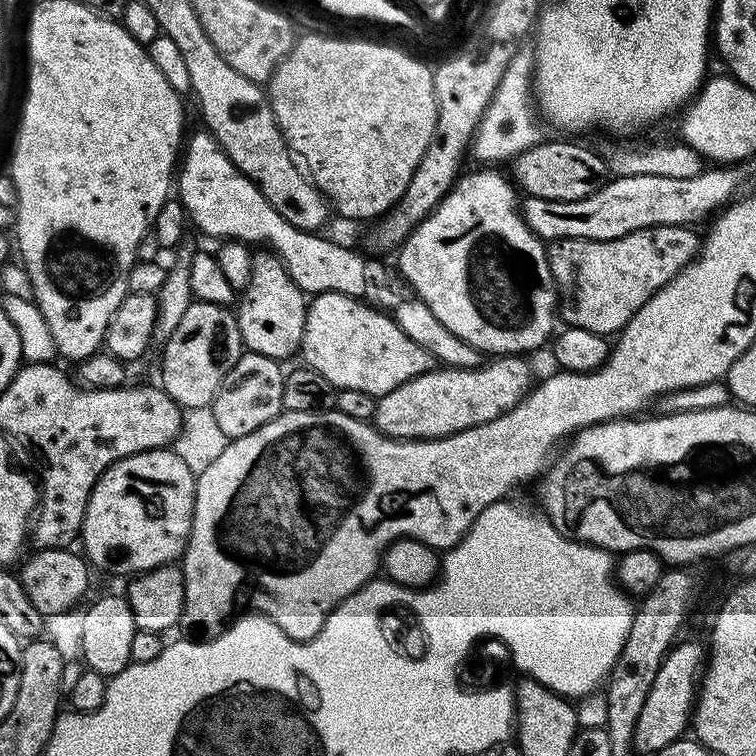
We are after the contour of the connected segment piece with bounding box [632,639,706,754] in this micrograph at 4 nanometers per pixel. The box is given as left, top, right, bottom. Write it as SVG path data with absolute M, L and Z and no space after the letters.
M681 639L665 656L658 674L654 674L654 686L646 694L646 703L642 705L642 714L638 717L638 726L634 726L633 745L644 752L659 754L666 746L681 739L689 731L694 716L694 697L698 692L697 681L701 679L706 667L706 648L696 640Z

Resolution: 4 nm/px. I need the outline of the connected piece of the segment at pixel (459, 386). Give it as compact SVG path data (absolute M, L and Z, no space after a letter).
M515 355L493 359L493 364L484 362L479 368L433 367L377 399L374 427L395 440L441 440L444 436L490 422L512 409L533 387L532 368L524 360L527 359Z

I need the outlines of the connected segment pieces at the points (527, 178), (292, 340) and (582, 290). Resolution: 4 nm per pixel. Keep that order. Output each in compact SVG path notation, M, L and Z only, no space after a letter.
M562 138L566 140L545 139L543 142L530 146L530 150L522 150L520 154L510 161L511 179L514 181L517 189L525 197L546 198L554 202L574 202L594 194L609 179L610 169L606 163L605 157L600 156L592 148L587 148L584 144L575 144L575 139Z
M260 250L253 255L249 284L242 291L239 304L240 308L235 309L236 321L247 351L281 362L301 351L309 301L304 291L290 278L286 266L275 252Z
M675 224L634 230L613 240L561 240L549 243L548 261L552 277L556 279L558 312L563 323L569 328L590 330L605 338L611 337L611 332L623 332L630 318L634 318L634 314L638 314L638 310L642 310L650 298L654 298L686 265L695 260L702 240L692 232L695 231L691 227Z

